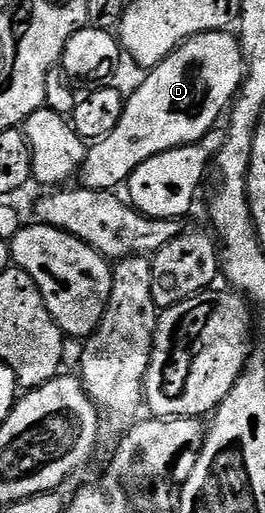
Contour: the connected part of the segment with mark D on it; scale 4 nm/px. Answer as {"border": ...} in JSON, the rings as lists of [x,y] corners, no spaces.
{"border":[[[234,31],[202,32],[190,36],[184,44],[173,49],[156,68],[150,69],[147,76],[135,88],[132,96],[126,97],[121,122],[103,140],[96,140],[88,147],[87,156],[81,169],[82,187],[98,192],[110,192],[118,189],[118,184],[126,185],[130,176],[143,162],[152,158],[171,154],[174,148],[183,148],[186,144],[195,144],[211,132],[211,127],[224,119],[239,88],[247,74],[247,63],[243,57],[243,48]]]}

